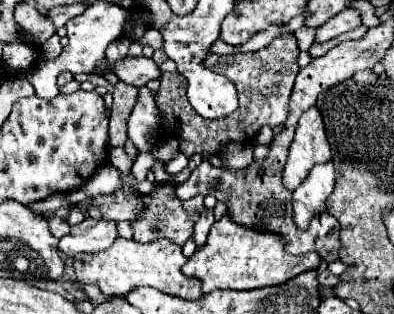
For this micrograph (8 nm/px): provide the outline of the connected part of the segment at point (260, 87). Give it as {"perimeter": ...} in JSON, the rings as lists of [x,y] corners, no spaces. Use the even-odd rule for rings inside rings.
{"perimeter":[[[281,34],[271,44],[261,48],[261,56],[257,52],[239,52],[231,56],[219,56],[209,54],[209,58],[203,60],[203,64],[229,78],[237,88],[239,108],[227,116],[215,120],[215,126],[210,128],[210,120],[205,119],[189,104],[186,97],[187,80],[179,72],[163,72],[159,82],[159,92],[155,94],[155,104],[161,114],[161,134],[167,138],[175,138],[179,142],[179,152],[183,152],[187,158],[193,154],[217,154],[221,152],[229,142],[245,142],[251,144],[257,136],[257,132],[263,126],[281,126],[287,118],[289,108],[289,96],[293,90],[295,76],[299,72],[297,66],[297,40],[293,34]]]}

